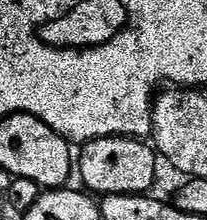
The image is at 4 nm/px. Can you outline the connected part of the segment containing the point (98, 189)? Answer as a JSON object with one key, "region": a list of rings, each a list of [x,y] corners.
{"region":[[[97,138],[81,147],[82,159],[76,162],[77,173],[82,173],[81,185],[91,195],[141,194],[149,195],[155,179],[155,165],[158,154],[149,141],[136,138]]]}

